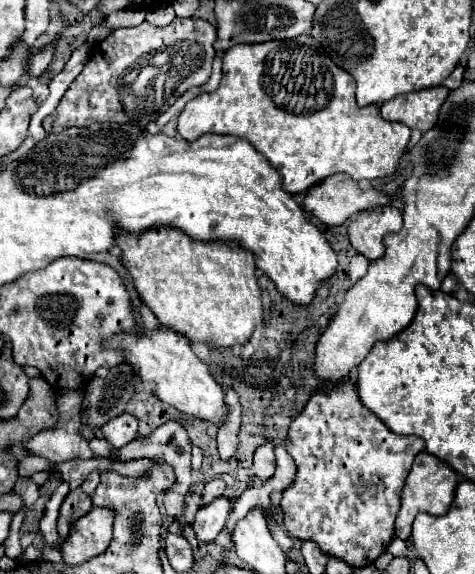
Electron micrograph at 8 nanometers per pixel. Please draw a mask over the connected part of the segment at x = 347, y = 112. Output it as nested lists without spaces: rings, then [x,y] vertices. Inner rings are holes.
[[[304,37],[302,41],[268,41],[254,45],[234,45],[224,55],[220,87],[188,101],[178,117],[178,133],[194,141],[204,133],[236,135],[252,143],[266,161],[280,173],[282,187],[288,193],[304,193],[320,179],[346,173],[354,181],[392,175],[410,141],[410,129],[402,123],[382,119],[378,105],[358,107],[354,101],[352,77],[334,65],[322,45]]]

